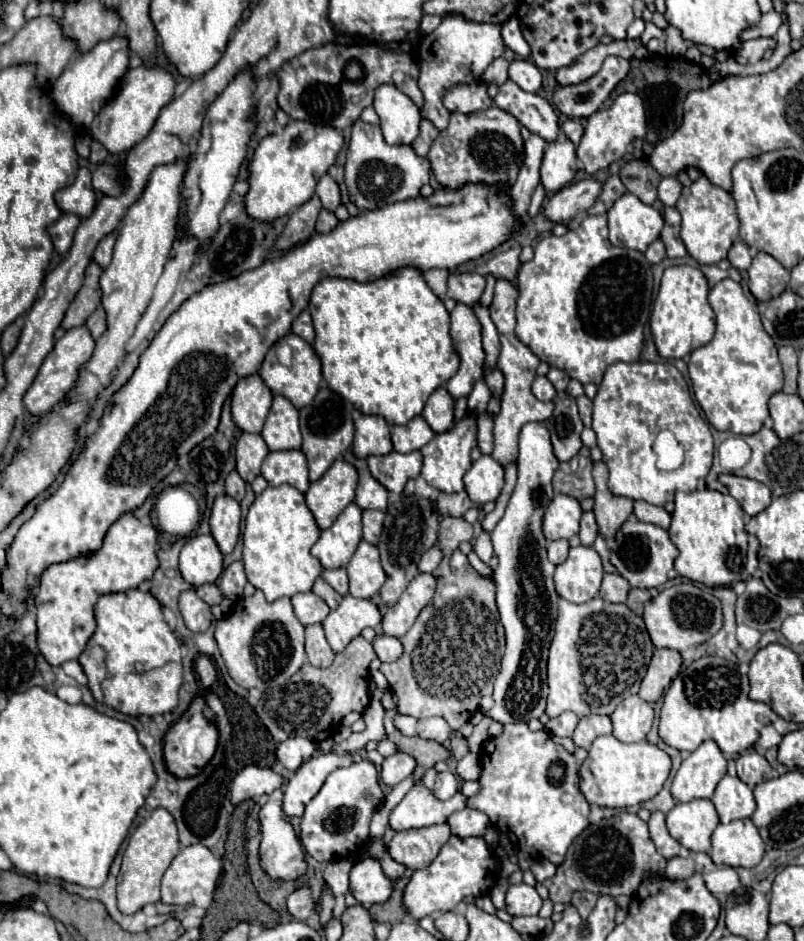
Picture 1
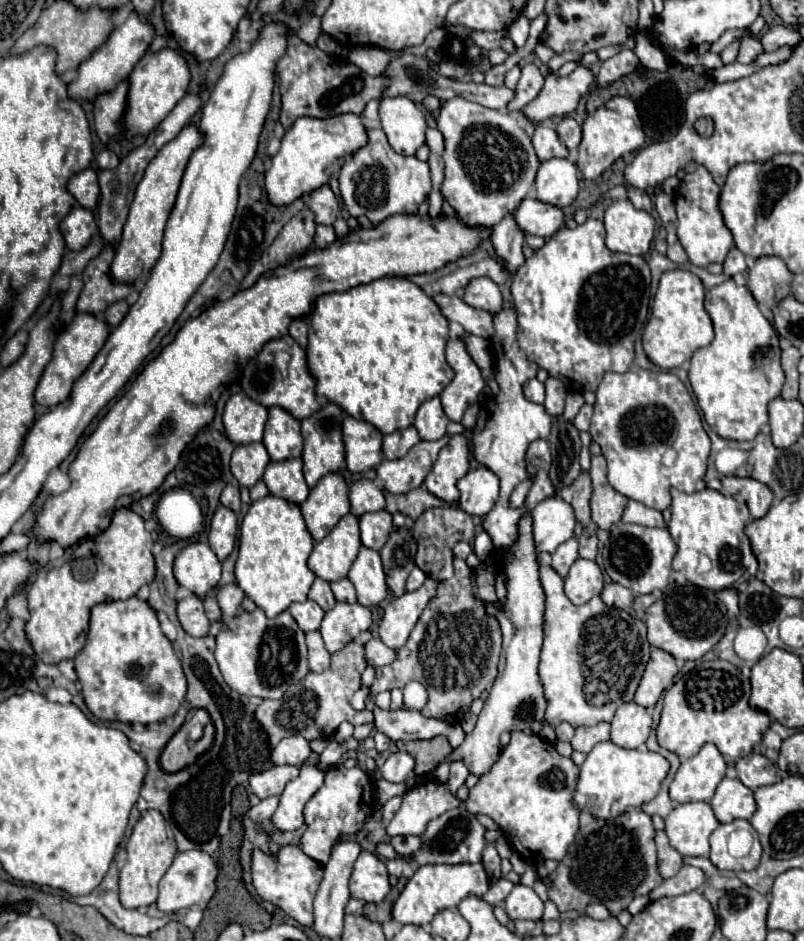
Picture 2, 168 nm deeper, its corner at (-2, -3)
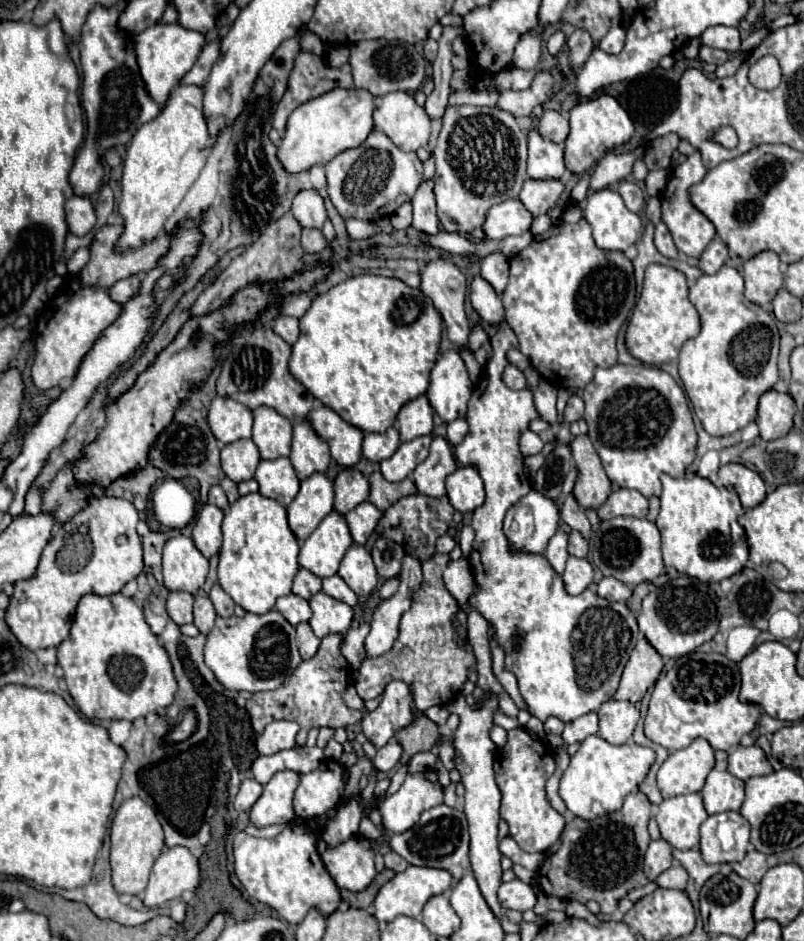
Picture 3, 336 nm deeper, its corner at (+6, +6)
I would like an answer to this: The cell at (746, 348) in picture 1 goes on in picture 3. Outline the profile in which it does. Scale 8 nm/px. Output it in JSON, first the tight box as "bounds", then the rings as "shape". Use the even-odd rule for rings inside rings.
{"bounds":[678,266,778,436],"shape":[[[722,266],[714,276],[702,274],[690,288],[690,302],[700,314],[702,330],[696,338],[688,340],[682,346],[678,358],[678,372],[684,382],[686,394],[694,406],[694,414],[700,418],[704,430],[712,436],[728,436],[756,418],[758,398],[778,380],[778,328],[768,312],[744,298],[744,280],[732,266]]]}

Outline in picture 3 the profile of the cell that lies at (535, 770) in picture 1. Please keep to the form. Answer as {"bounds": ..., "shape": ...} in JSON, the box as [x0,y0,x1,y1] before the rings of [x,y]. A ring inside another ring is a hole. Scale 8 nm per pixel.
{"bounds":[496,728,564,852],"shape":[[[524,728],[508,730],[508,742],[500,750],[496,768],[496,784],[502,792],[500,814],[510,826],[510,836],[526,852],[546,852],[564,832],[564,816],[558,814],[546,798],[546,782],[554,772],[556,760],[550,746],[532,738]]]}

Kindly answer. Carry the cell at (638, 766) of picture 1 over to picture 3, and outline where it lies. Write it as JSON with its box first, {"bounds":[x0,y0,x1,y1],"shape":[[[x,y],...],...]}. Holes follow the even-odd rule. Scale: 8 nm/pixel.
{"bounds":[560,736,656,820],"shape":[[[590,736],[580,744],[578,752],[572,756],[568,768],[560,778],[560,798],[574,816],[586,820],[594,818],[592,802],[600,802],[604,810],[616,812],[622,806],[624,798],[630,792],[638,790],[640,782],[646,778],[654,760],[656,760],[656,752],[652,748],[640,744],[612,746],[600,736]]]}

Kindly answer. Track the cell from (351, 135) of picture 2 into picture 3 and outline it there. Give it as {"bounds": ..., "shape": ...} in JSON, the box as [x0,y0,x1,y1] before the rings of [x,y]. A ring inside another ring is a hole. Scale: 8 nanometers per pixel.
{"bounds":[276,88,374,174],"shape":[[[336,88],[320,98],[314,98],[302,106],[298,106],[286,124],[286,132],[280,140],[276,158],[282,162],[288,174],[306,172],[312,166],[328,164],[336,154],[360,146],[370,130],[374,128],[372,122],[374,112],[374,98],[366,90],[344,90]]]}

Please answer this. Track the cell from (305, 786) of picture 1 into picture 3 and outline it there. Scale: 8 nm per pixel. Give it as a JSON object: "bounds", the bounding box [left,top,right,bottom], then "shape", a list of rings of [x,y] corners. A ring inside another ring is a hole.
{"bounds":[250,770,300,826],"shape":[[[282,770],[272,776],[272,780],[264,786],[264,794],[250,810],[250,820],[254,826],[272,826],[284,824],[294,818],[292,796],[300,782],[300,774],[294,770]]]}

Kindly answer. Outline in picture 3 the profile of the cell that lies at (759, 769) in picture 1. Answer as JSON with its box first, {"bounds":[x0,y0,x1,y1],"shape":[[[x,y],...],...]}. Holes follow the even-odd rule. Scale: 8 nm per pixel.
{"bounds":[728,746,772,782],"shape":[[[736,746],[728,756],[728,772],[746,782],[752,776],[770,774],[772,766],[760,746]]]}

